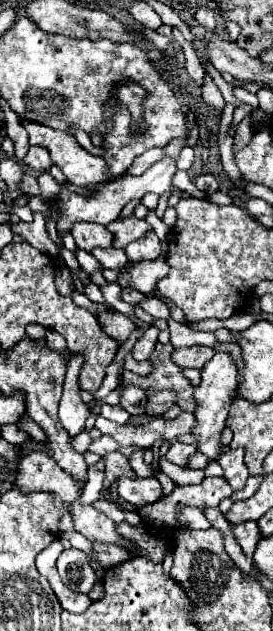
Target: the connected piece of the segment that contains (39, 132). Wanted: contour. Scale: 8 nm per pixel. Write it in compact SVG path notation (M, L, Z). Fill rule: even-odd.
M21 118L21 124L29 134L29 144L47 148L51 154L51 162L61 168L71 184L93 188L105 180L111 180L109 172L105 174L105 160L83 150L77 144L75 136L31 122L27 118Z

